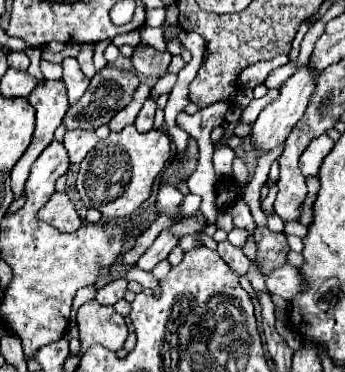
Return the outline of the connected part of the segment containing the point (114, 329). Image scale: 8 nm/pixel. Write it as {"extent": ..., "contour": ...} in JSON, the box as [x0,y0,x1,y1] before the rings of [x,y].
{"extent":[77,300,127,354],"contour":[[[97,300],[85,302],[77,312],[77,326],[81,338],[81,354],[93,346],[103,344],[105,348],[117,352],[127,340],[127,324],[113,306],[103,306]]]}

